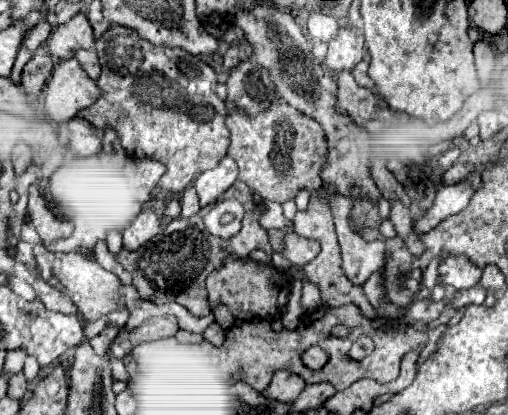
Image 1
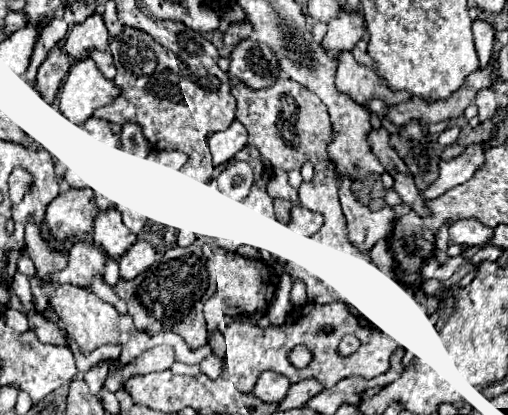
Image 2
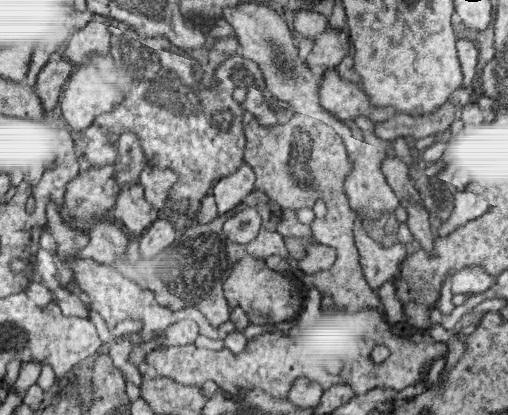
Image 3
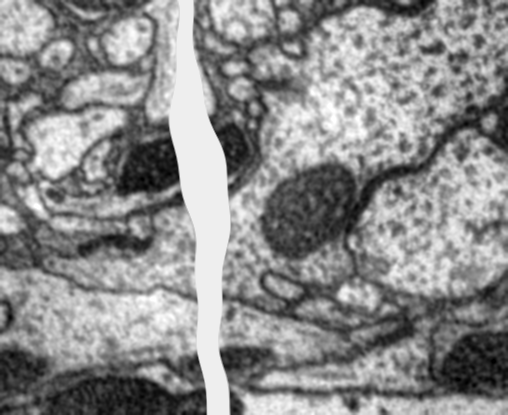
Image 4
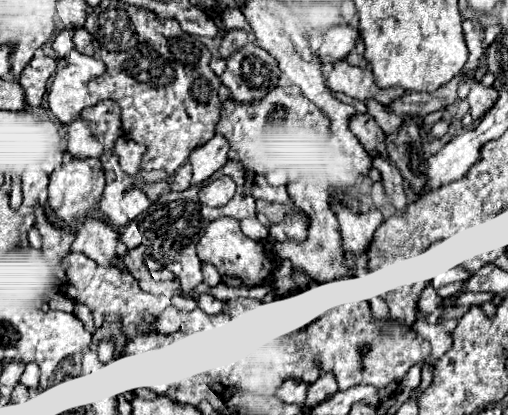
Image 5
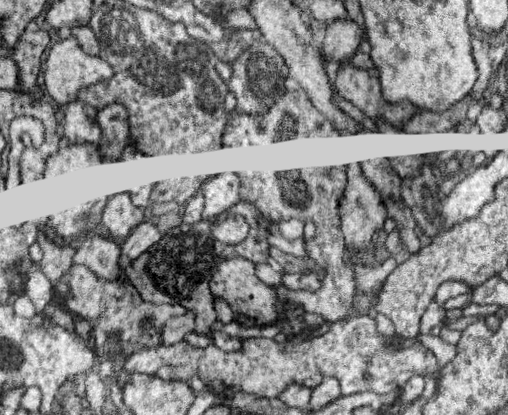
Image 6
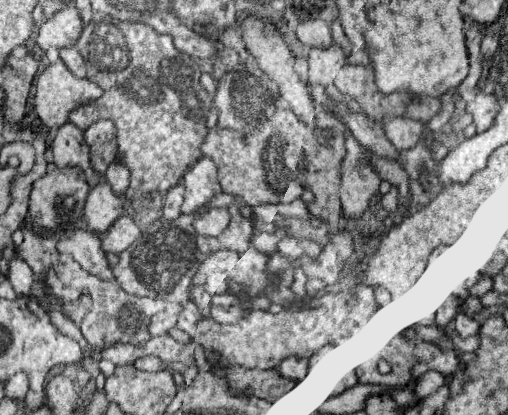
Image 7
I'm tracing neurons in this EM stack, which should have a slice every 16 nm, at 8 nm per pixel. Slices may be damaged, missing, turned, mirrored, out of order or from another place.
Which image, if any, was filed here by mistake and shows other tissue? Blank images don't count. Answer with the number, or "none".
4

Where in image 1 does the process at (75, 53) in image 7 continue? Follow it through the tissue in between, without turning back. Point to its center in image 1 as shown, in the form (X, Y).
(89, 60)

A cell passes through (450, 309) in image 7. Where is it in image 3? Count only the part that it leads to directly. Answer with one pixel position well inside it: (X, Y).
(445, 305)

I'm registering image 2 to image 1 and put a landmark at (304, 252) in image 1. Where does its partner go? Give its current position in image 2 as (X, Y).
(307, 225)

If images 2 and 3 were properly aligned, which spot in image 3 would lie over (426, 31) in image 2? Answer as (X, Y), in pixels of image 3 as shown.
(411, 47)

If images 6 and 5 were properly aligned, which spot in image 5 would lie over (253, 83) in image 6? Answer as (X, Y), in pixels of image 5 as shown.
(248, 79)

